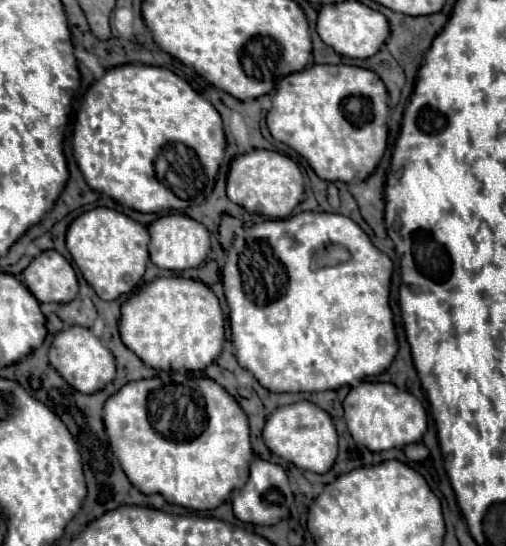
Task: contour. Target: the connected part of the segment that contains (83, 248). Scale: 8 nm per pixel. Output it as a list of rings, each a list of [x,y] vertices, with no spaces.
[[[96,207],[82,213],[66,231],[66,247],[74,263],[98,297],[106,301],[118,299],[138,285],[148,263],[148,243],[150,235],[142,223],[136,223],[128,215],[108,207]]]

